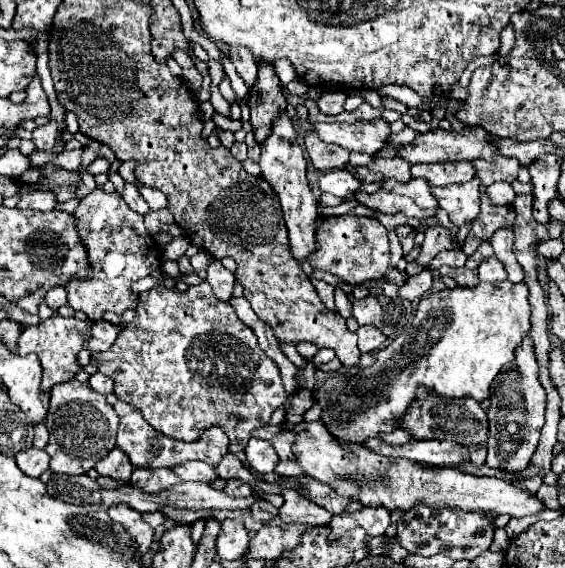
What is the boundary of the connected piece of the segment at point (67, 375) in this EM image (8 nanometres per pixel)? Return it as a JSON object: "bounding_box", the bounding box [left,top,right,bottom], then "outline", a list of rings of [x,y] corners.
{"bounding_box":[18,315,90,391],"outline":[[[52,315],[46,321],[40,321],[36,327],[24,327],[20,339],[18,339],[18,353],[20,355],[28,355],[28,353],[36,353],[40,357],[44,375],[42,375],[42,391],[50,391],[54,385],[64,383],[74,379],[74,375],[82,369],[78,365],[78,353],[80,349],[84,349],[84,343],[90,339],[90,331],[84,325],[84,321],[80,319],[64,319],[58,315]]]}

